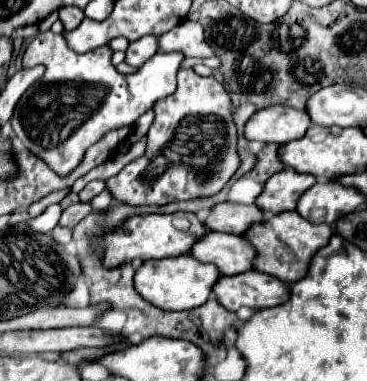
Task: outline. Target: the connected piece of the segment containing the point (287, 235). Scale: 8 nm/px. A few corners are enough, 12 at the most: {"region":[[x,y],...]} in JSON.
{"region":[[285,211],[243,237],[255,269],[285,283],[309,273],[333,235]]}

